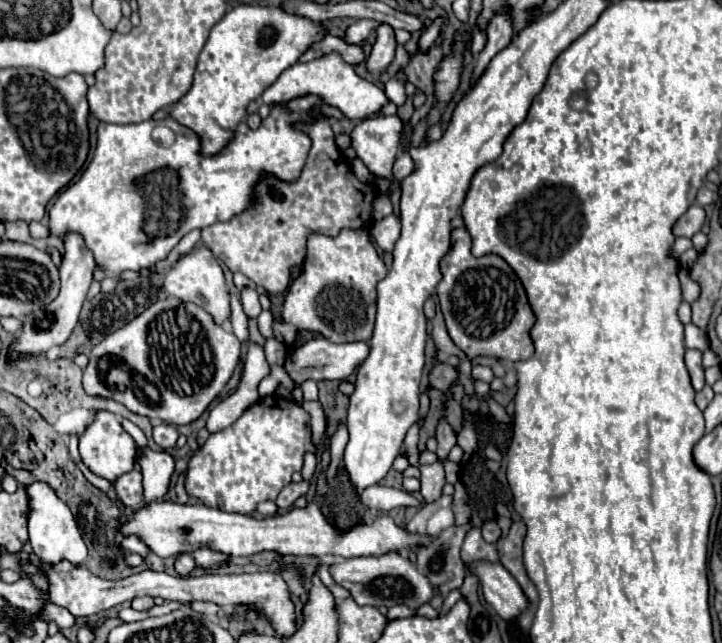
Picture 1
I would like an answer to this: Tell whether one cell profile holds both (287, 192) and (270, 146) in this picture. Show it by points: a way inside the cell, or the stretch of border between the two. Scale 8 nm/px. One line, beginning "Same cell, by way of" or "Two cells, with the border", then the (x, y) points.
Two cells, with the border (268, 176), (292, 182), (296, 181), (301, 175), (310, 152), (311, 141), (305, 133), (294, 129), (293, 124), (295, 122), (313, 120), (315, 116)

